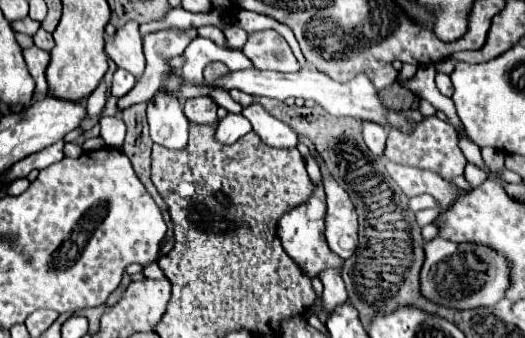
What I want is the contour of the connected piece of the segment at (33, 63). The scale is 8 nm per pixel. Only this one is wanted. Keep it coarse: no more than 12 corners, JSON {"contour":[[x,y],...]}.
{"contour":[[25,48],[23,58],[35,80],[37,94],[47,94],[45,68],[49,52]]}

